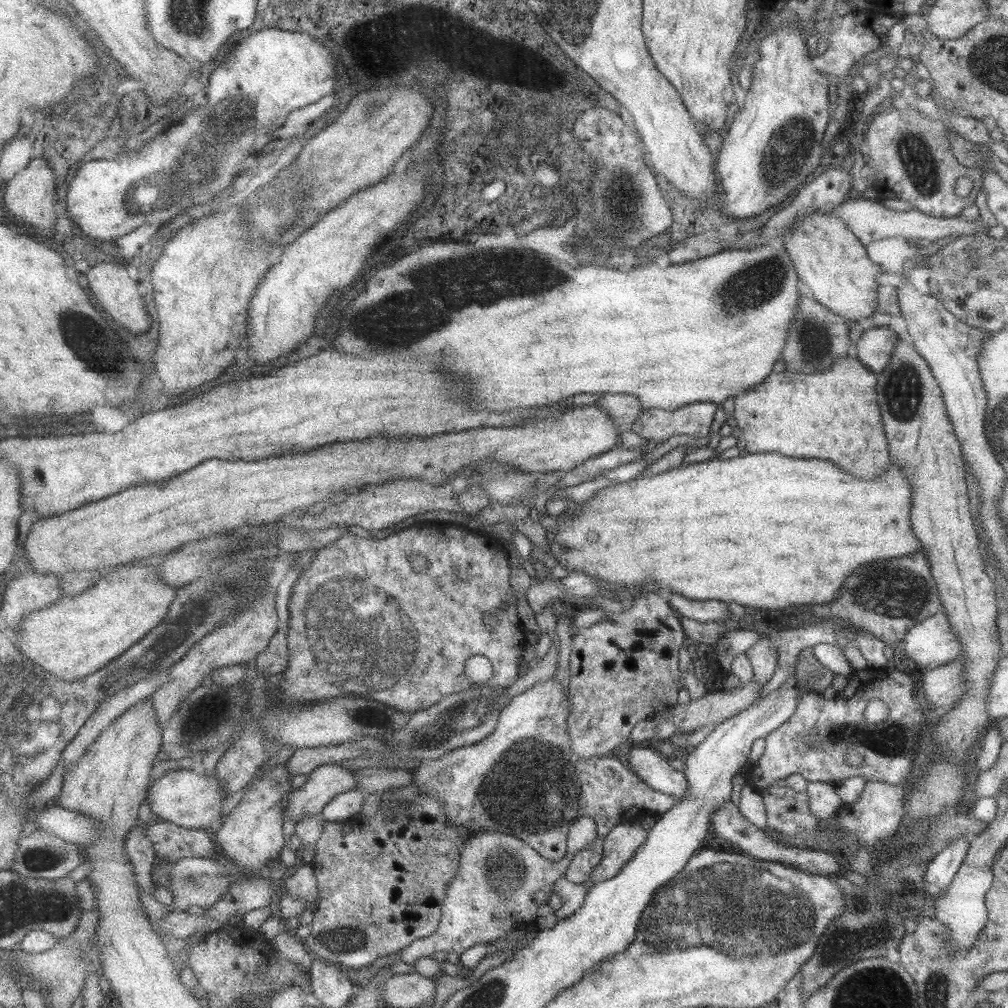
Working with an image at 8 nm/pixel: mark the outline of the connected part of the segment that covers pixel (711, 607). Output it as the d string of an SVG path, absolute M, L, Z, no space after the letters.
M669 592L666 599L668 605L677 610L682 617L697 622L717 622L731 618L727 604L719 600L687 600L674 592Z

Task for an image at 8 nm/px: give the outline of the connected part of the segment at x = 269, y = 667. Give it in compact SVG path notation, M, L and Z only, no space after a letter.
M279 632L275 635L265 649L256 659L255 670L267 677L289 670L289 662L291 662L291 653L287 648L287 634Z

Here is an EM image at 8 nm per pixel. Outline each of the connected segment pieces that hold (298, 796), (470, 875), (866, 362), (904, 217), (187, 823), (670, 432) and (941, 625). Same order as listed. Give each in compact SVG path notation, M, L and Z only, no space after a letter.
M326 764L317 767L313 774L307 776L307 781L298 789L292 790L289 793L288 803L284 813L286 818L294 820L295 824L302 818L313 816L314 814L322 814L324 808L334 799L337 795L347 792L351 789L357 789L357 777L355 771L346 770L341 766Z
M579 818L568 836L568 853L555 862L541 856L527 841L515 836L499 832L475 834L463 848L463 860L458 875L448 888L439 928L433 935L404 948L400 960L415 964L423 957L441 951L462 955L477 944L489 944L508 936L517 926L535 925L539 908L550 902L553 884L566 876L577 853L589 842L593 843L596 835L594 820Z
M887 326L870 327L861 333L851 348L851 354L867 370L880 373L887 364L897 339L897 334Z
M860 197L845 200L838 206L835 213L863 247L867 247L871 242L895 236L901 236L906 240L917 241L918 243L930 244L944 237L959 238L959 236L975 236L975 234L988 234L989 232L988 226L984 227L986 232L980 230L983 222L969 222L965 218L960 219L958 215L937 218L914 209L909 210L909 212L895 212L895 210L889 210L889 208L873 202L873 200L864 200Z
M179 769L168 771L156 780L147 798L152 812L156 814L155 821L171 821L190 829L204 829L207 824L221 818L221 804L227 795L217 776L207 777L190 769Z
M697 401L670 411L661 408L645 409L629 424L628 429L641 438L655 439L657 444L677 434L703 438L710 434L709 425L713 422L715 410L717 404Z
M942 610L908 628L899 649L921 670L945 665L961 654L961 645Z

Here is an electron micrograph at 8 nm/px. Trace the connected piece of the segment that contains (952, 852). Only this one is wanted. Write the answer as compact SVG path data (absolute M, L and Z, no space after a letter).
M962 834L925 863L922 877L923 882L928 884L927 891L931 898L939 893L939 889L943 890L952 881L954 874L961 866L968 846L969 840L966 840Z

